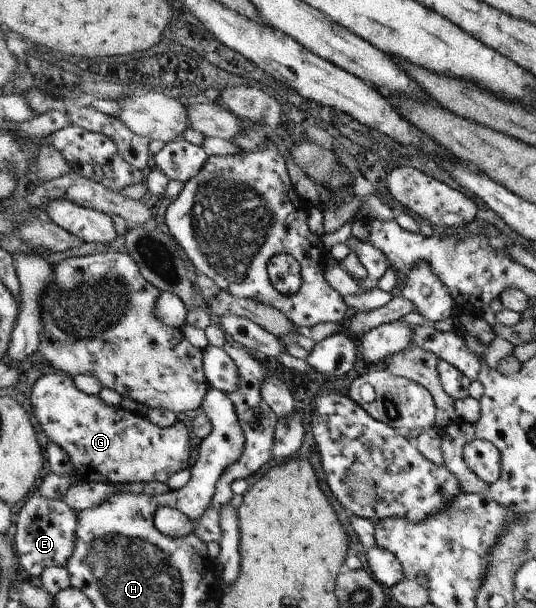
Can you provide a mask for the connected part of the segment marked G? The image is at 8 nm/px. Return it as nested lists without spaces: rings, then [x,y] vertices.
[[[49,374],[39,378],[32,388],[30,398],[34,414],[46,436],[57,442],[71,458],[71,463],[80,477],[89,483],[168,483],[173,475],[187,467],[191,456],[189,432],[177,421],[171,427],[158,428],[147,416],[141,416],[122,407],[108,406],[99,395],[89,396],[75,386],[73,376],[67,374]]]

